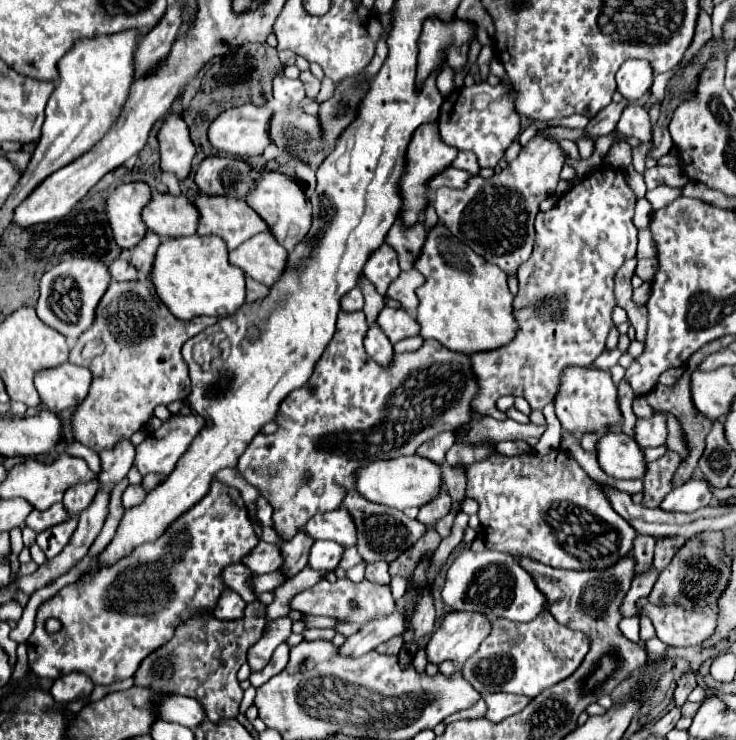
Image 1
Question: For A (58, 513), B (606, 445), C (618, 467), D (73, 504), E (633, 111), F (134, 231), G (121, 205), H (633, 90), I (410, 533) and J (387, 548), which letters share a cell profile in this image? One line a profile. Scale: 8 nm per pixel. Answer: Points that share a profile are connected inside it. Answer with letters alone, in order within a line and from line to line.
A
B C
D
E
F G
H
I J

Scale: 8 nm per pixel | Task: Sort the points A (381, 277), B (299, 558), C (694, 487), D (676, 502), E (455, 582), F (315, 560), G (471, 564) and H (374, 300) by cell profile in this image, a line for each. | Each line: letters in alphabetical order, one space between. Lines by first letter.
A
B
C D
E G
F
H

